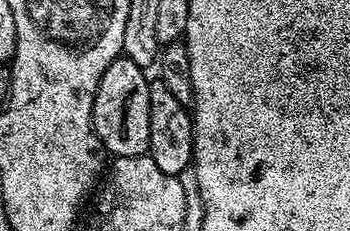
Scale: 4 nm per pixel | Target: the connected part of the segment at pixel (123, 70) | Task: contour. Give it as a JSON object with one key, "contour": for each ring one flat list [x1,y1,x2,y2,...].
{"contour":[[119,57,104,69,100,85,94,94,92,126,99,144,114,157,136,157,150,150,148,141,148,93,151,80,136,61]]}

